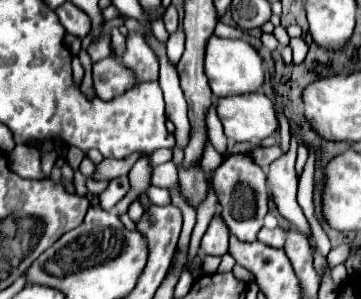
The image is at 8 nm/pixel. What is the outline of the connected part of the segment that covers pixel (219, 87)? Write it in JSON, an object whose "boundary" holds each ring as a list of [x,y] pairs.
{"boundary":[[[212,36],[212,40],[208,40],[208,58],[204,68],[206,68],[210,88],[214,90],[214,96],[220,96],[220,98],[236,96],[236,94],[252,94],[252,92],[258,92],[264,84],[262,58],[244,40],[226,40],[226,38]]]}

